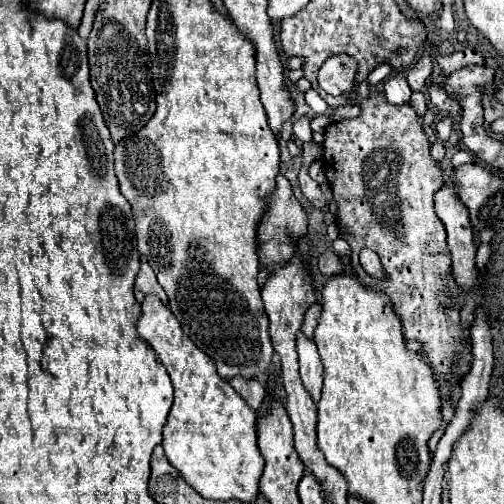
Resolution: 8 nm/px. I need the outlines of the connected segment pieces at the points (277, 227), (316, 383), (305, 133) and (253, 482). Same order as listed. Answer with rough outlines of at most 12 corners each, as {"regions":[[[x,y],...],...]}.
{"regions":[[[278,174],[256,242],[262,266],[292,254],[290,236],[306,234],[306,214]],[[298,332],[300,378],[314,402],[322,392],[322,362],[304,332]],[[302,116],[294,122],[294,136],[302,142],[312,140],[310,120]],[[152,294],[138,334],[174,386],[162,440],[202,498],[254,502],[256,412]]]}

